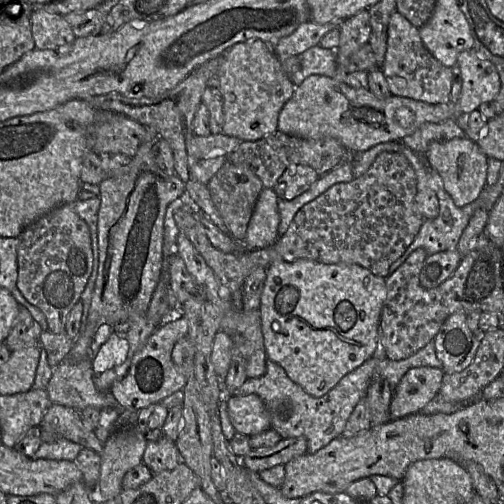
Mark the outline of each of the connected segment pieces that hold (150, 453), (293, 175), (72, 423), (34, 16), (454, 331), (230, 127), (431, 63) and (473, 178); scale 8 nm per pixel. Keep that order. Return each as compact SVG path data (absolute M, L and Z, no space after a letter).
M163 436L157 441L148 442L143 454L143 461L153 474L172 471L180 463L180 453L176 443Z
M291 165L283 172L273 189L278 197L293 200L310 189L319 177L310 166Z
M51 403L39 424L42 442L68 440L87 447L99 455L102 454L102 443L94 431L88 430L80 417L79 411L60 404Z
M35 10L30 15L35 47L40 50L54 50L72 45L76 39L72 28L62 15Z
M456 312L450 315L441 326L434 338L435 353L442 363L445 374L455 374L463 371L473 361L480 344L480 333L473 333L467 326L467 314Z
M262 40L237 43L226 49L217 73L223 96L222 133L243 141L259 140L275 132L278 116L296 87L283 70L271 46Z
M398 11L390 19L387 29L387 49L382 73L392 95L412 98L430 104L449 103L454 81L451 67L440 63L424 46L419 28L412 25Z
M468 137L431 142L425 153L425 160L440 174L445 190L458 207L463 207L476 200L486 186L488 156L475 141Z

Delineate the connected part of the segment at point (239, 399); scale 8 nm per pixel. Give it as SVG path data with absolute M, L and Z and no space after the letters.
M229 395L226 403L236 432L250 437L271 428L269 412L258 395Z

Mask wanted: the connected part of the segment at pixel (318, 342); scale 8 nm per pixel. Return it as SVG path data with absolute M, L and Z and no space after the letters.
M308 259L273 262L266 269L260 313L268 358L279 364L288 377L309 395L319 398L328 393L349 372L372 358L379 341L386 278L376 276L357 264L324 264Z

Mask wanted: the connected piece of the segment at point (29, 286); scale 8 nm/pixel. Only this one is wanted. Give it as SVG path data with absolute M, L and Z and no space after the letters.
M71 202L50 211L25 227L18 236L17 288L30 304L44 313L47 320L47 330L55 334L64 332L68 314L80 300L93 269L93 252L89 227L75 212L74 205L75 203Z

